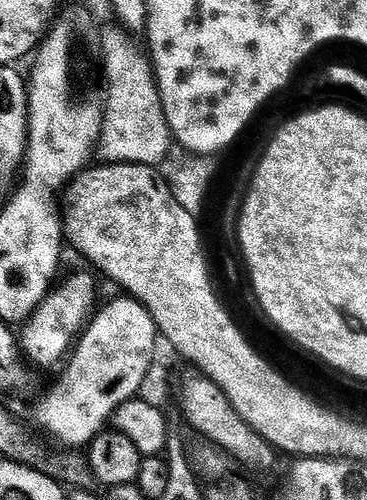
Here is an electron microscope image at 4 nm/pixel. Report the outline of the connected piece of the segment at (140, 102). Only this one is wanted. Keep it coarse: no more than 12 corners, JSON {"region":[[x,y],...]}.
{"region":[[104,52],[93,161],[157,162],[173,147],[149,61]]}

